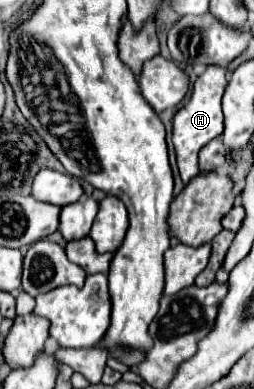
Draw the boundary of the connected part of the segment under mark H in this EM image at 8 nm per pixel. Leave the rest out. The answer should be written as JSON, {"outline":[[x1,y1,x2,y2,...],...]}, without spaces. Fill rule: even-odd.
{"outline":[[206,67,206,71,196,79,194,83,194,91,190,101,174,115,174,129,172,129,172,143,174,143,174,151,176,151,176,161,178,161,178,171,184,183,188,183,192,177,196,177,200,173,198,169,198,151,212,141,214,137,218,137,224,131,224,115,222,115,222,95,226,89,226,67]]}

